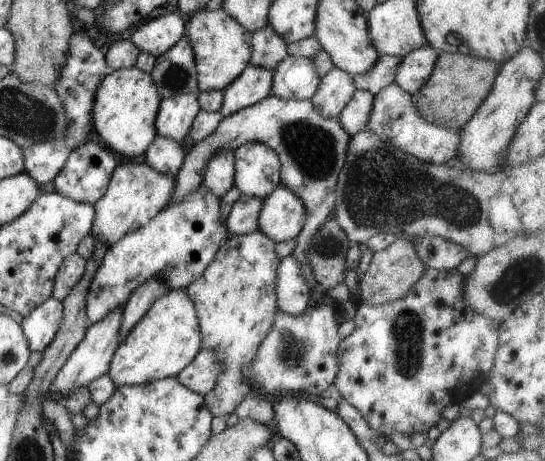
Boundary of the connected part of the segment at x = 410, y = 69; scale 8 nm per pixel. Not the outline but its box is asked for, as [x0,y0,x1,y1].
[395,45,440,95]

